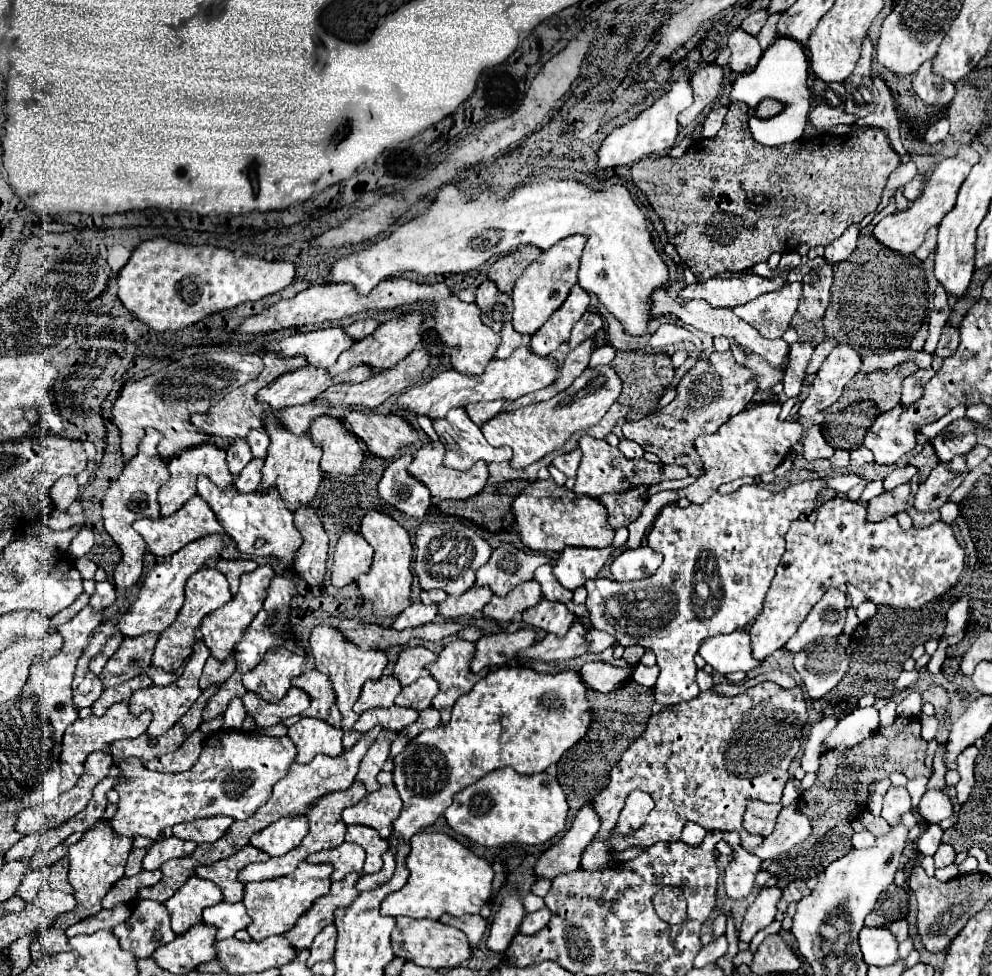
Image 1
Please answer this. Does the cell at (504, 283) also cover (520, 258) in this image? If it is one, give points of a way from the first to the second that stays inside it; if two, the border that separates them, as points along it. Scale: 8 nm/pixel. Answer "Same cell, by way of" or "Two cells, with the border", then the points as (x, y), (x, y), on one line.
Same cell, by way of (515, 271)

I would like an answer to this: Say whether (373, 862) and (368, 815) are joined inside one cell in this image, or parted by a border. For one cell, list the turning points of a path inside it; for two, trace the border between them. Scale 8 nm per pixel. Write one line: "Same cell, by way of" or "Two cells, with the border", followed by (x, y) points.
Two cells, with the border (347, 825), (367, 825), (367, 827), (372, 827), (373, 829), (376, 829), (377, 833), (381, 836), (381, 839), (388, 840)

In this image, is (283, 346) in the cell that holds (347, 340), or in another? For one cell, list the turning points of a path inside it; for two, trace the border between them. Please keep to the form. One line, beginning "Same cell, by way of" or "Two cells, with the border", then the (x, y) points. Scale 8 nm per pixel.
Same cell, by way of (315, 343)

